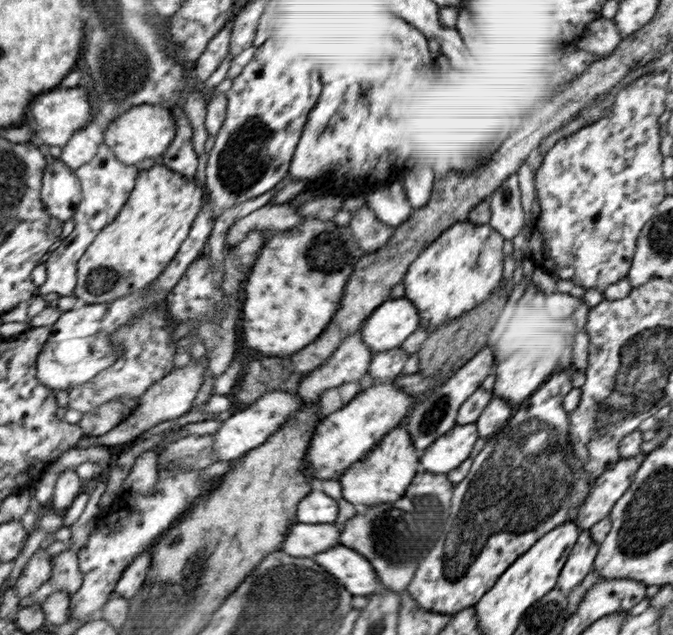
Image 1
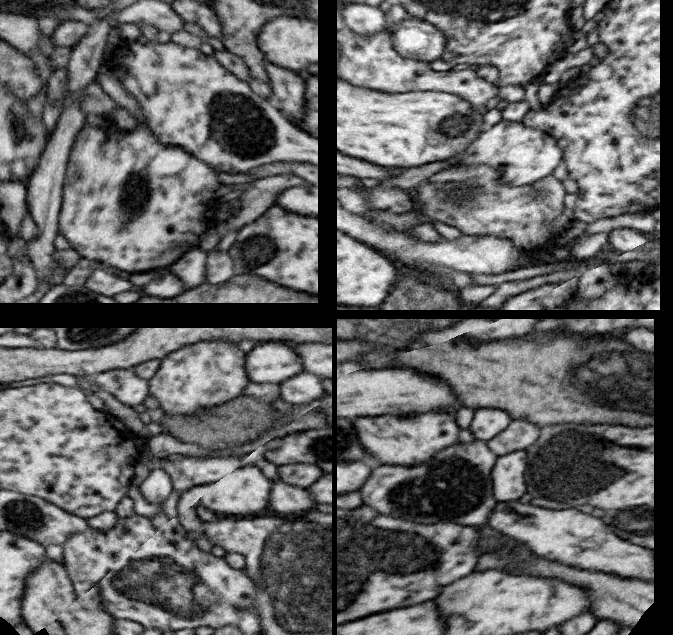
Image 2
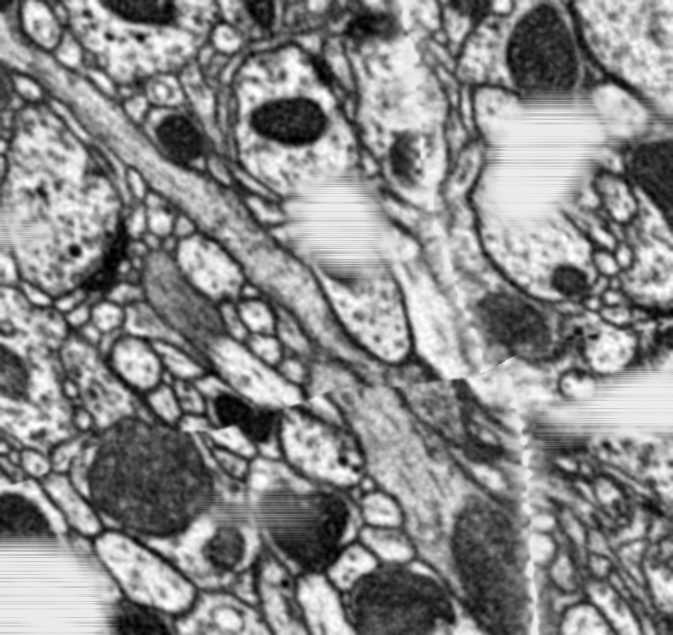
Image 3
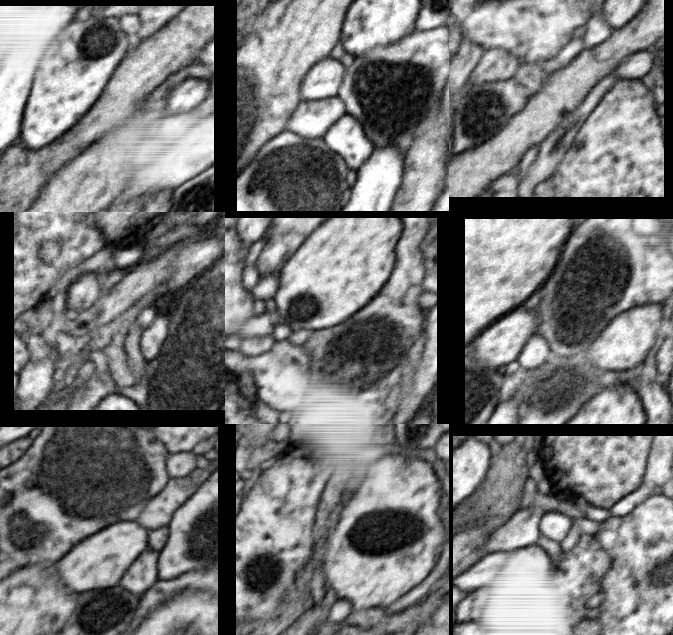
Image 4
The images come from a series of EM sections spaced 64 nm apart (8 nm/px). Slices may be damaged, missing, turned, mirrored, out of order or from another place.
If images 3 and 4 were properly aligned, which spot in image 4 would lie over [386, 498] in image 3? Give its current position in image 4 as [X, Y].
[320, 68]

